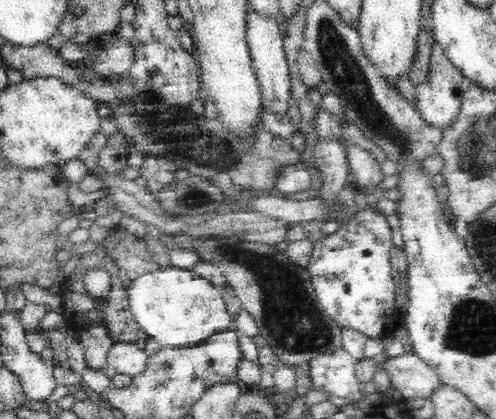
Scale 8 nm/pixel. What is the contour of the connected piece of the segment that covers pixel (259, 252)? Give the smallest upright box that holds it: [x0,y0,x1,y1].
[157,232,342,366]

